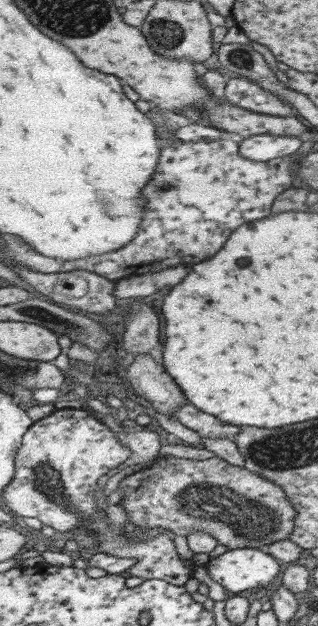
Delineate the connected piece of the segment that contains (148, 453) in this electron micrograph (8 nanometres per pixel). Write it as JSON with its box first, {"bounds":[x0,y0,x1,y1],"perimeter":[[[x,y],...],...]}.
{"bounds":[116,429,162,466],"perimeter":[[[127,429],[126,432],[116,435],[124,446],[132,450],[132,459],[129,463],[132,462],[134,465],[150,466],[149,462],[162,450],[162,442],[156,432]]]}

